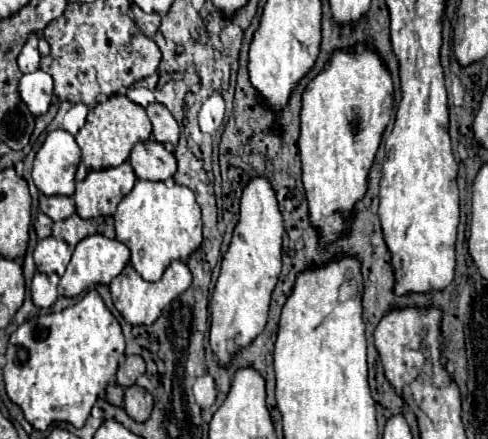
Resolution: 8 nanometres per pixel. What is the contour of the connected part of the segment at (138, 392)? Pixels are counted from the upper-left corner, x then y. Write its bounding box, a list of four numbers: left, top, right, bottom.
[123,384,153,422]

